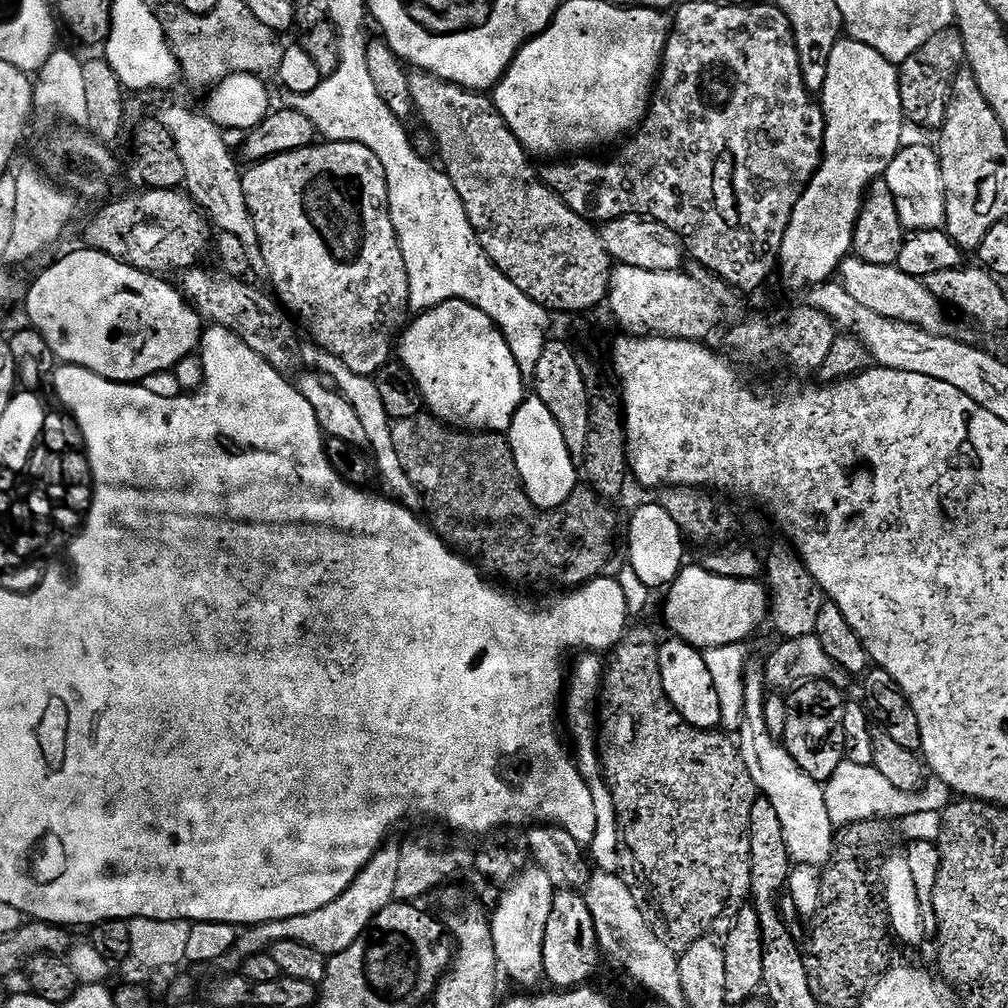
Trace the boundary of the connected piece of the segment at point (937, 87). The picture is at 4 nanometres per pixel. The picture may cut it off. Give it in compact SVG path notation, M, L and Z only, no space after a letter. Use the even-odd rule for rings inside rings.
M951 27L934 34L926 46L914 50L914 54L910 54L910 58L899 65L902 110L909 125L943 129L952 83L956 81L956 74L964 63L964 39L955 27Z

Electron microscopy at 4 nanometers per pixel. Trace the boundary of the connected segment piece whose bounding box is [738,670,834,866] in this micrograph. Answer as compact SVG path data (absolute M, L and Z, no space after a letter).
M749 671L744 678L744 714L738 725L738 743L740 753L746 762L746 770L750 770L750 778L754 778L759 795L763 799L774 802L774 811L778 814L778 819L782 822L782 834L788 843L788 855L796 862L811 862L817 866L824 866L833 859L834 856L834 826L830 822L830 814L826 814L826 798L821 781L810 778L794 762L794 758L788 753L779 739L772 737L772 732L768 729L769 713L765 712L764 704L766 699L766 681L763 671Z

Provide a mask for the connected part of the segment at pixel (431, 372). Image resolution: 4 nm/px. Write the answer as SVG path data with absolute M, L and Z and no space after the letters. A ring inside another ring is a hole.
M447 300L445 304L419 313L415 319L399 337L398 360L410 370L414 382L418 382L427 411L445 424L461 430L507 433L515 412L526 399L526 377L518 370L518 362L514 362L514 354L496 323L482 314L476 305L467 304L465 300Z

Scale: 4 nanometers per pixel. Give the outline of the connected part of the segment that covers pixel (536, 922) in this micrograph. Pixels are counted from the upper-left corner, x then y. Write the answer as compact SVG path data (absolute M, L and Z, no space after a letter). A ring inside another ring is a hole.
M537 864L521 869L507 885L496 910L491 913L492 937L495 944L496 968L501 977L518 984L532 984L544 970L546 923L553 909L556 885Z

